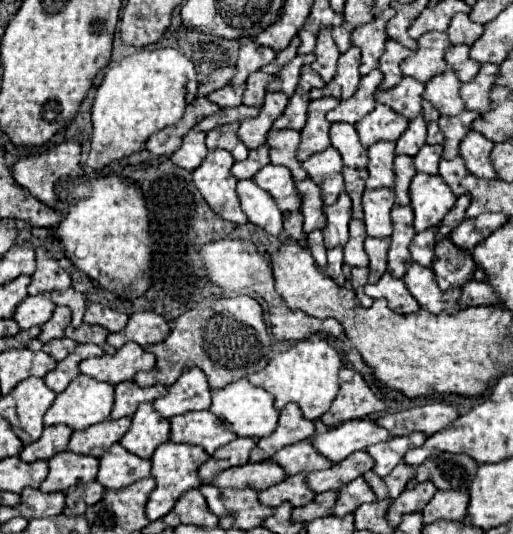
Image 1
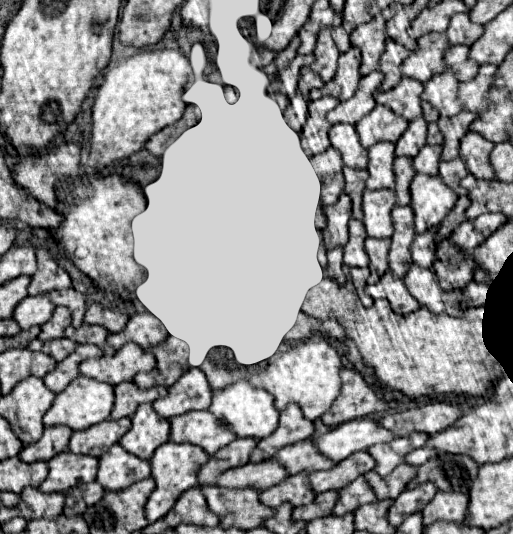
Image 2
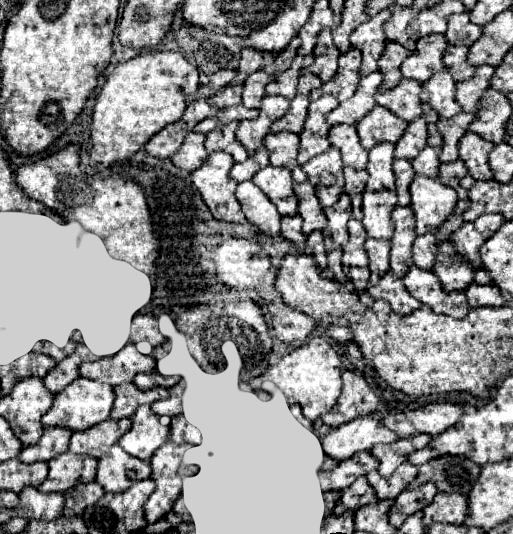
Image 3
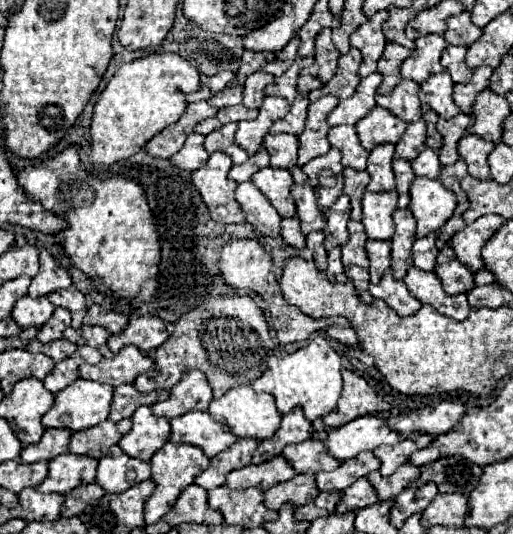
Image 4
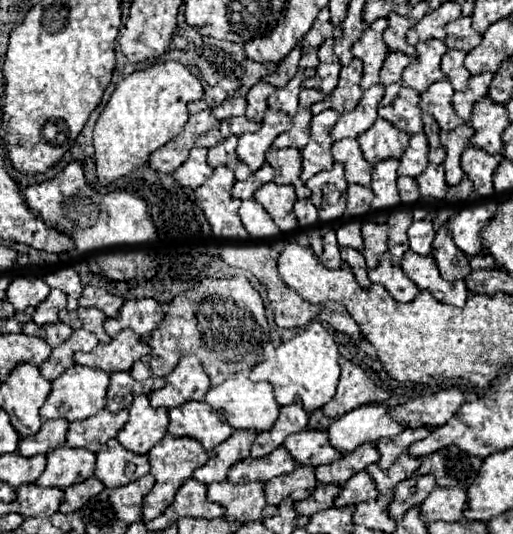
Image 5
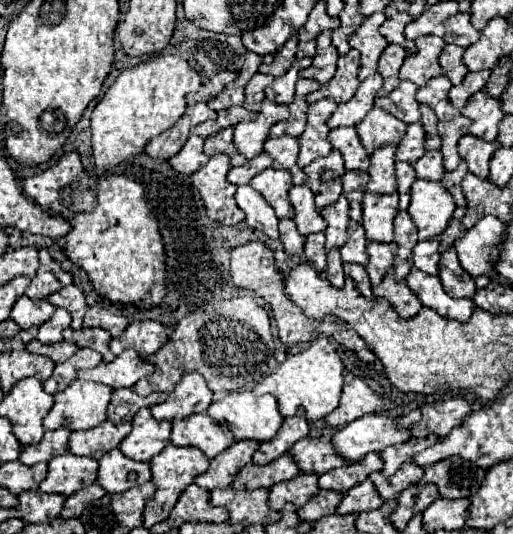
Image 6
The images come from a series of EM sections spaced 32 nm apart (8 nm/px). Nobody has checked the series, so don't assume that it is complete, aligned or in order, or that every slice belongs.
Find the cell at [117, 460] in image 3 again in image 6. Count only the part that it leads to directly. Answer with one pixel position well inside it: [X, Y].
[117, 474]

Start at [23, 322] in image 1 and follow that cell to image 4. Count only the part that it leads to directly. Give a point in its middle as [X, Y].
[28, 312]

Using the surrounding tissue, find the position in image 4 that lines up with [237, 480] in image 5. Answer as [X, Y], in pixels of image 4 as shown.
[238, 486]

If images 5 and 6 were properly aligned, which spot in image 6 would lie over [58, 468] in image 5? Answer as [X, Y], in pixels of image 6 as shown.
[60, 474]

